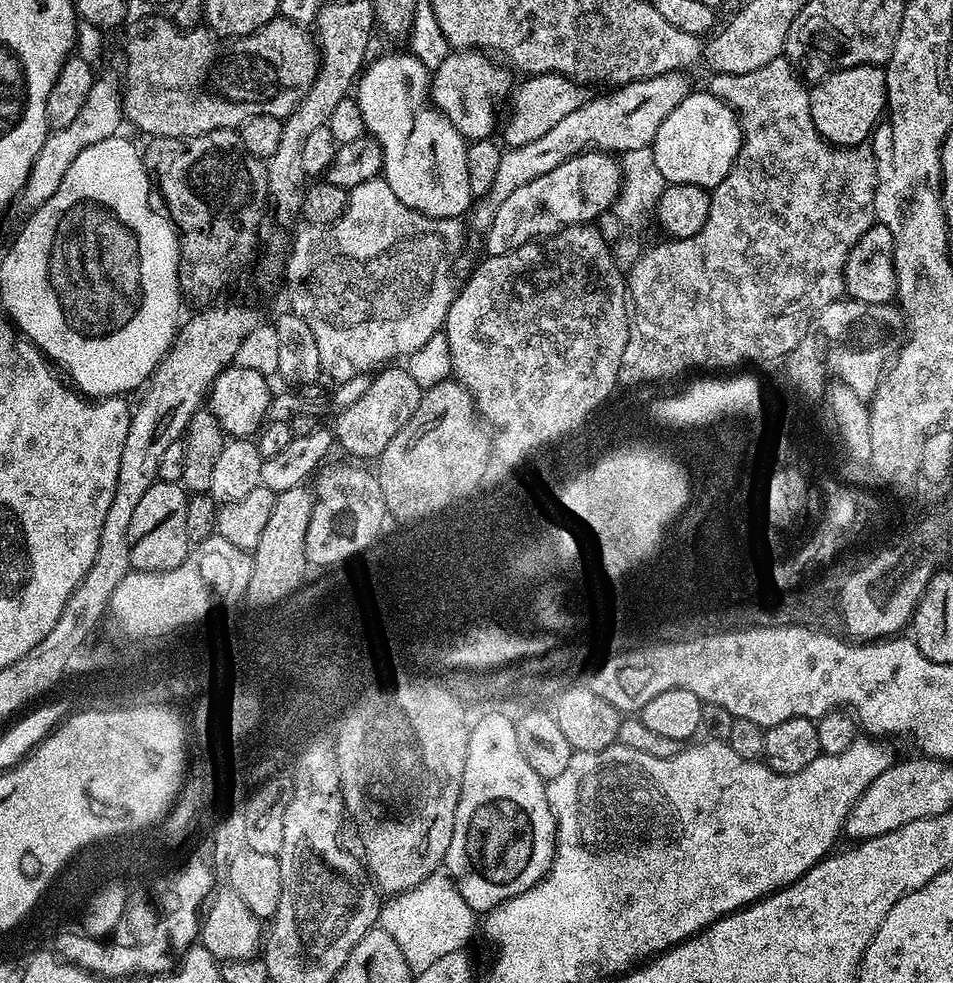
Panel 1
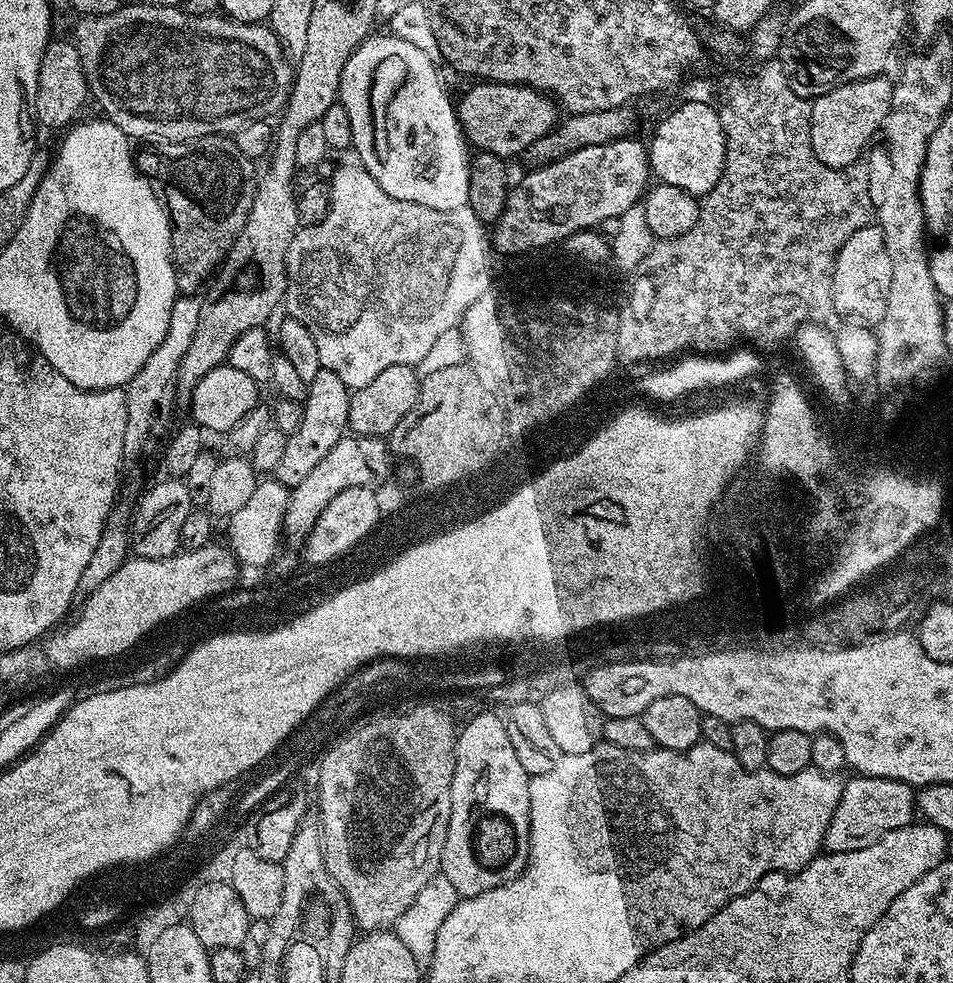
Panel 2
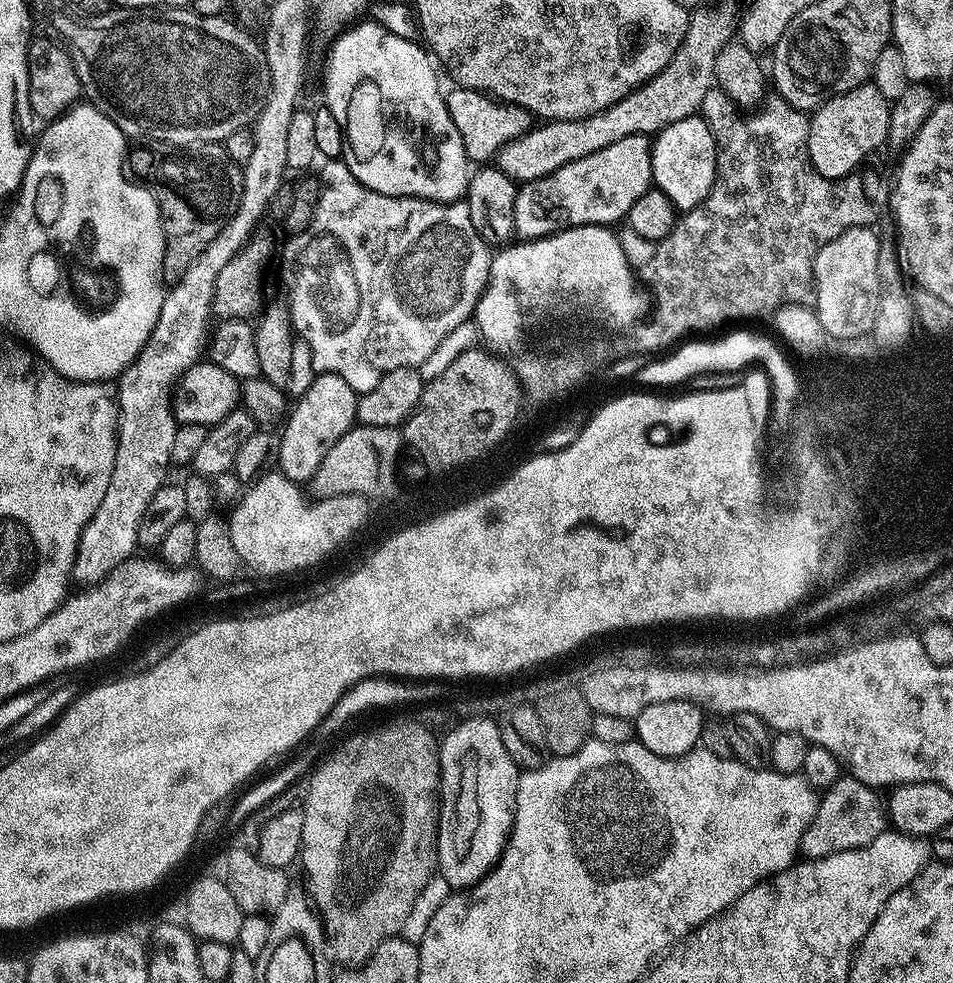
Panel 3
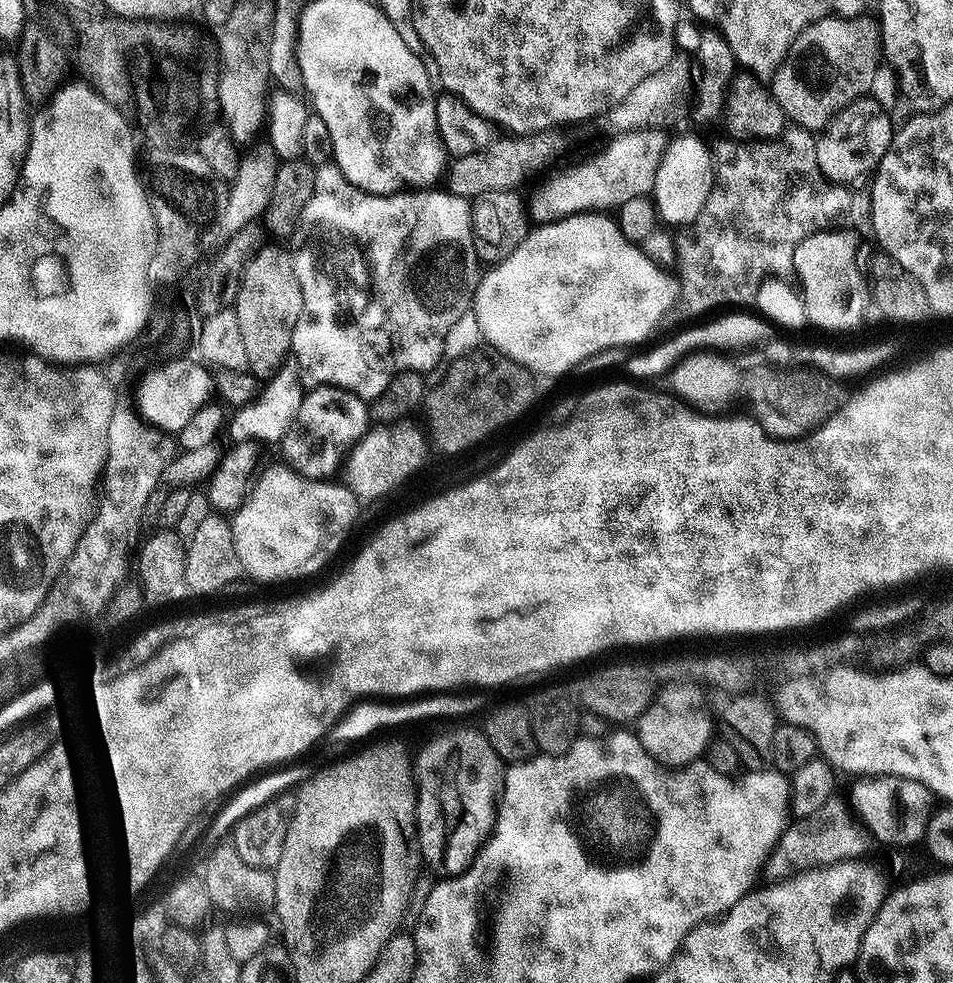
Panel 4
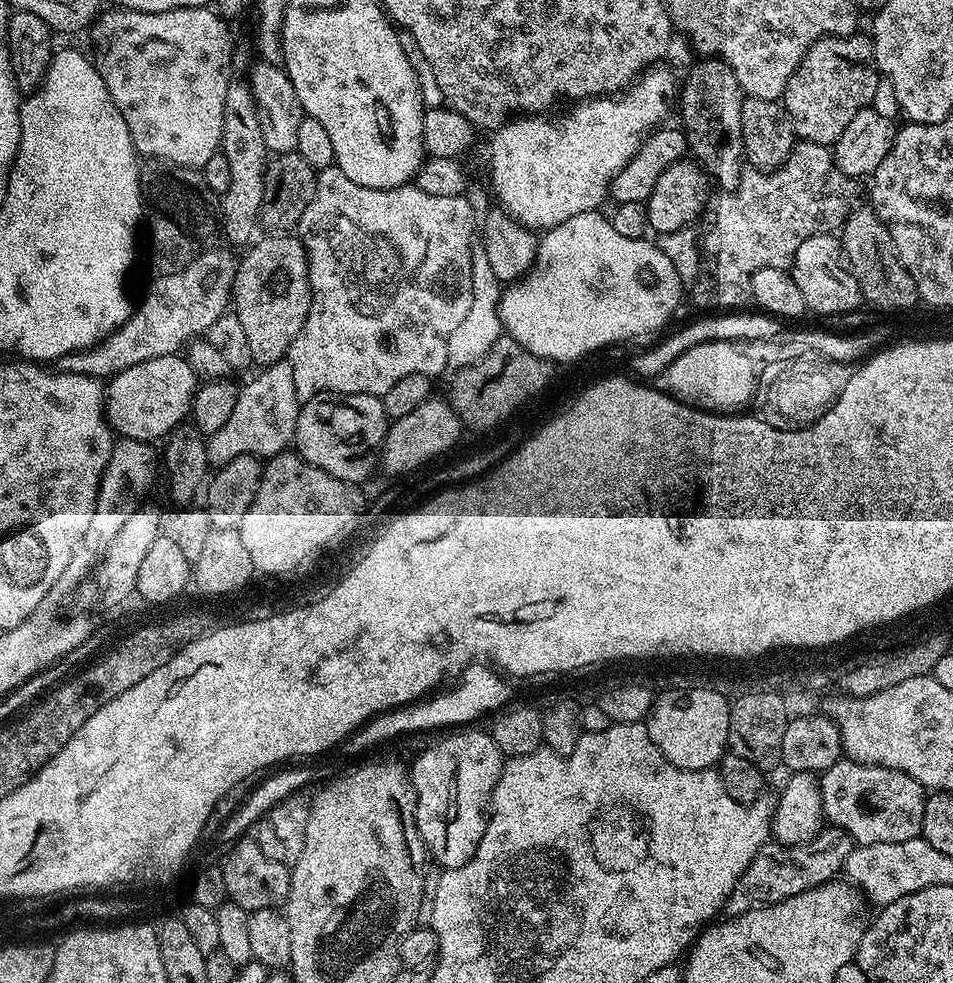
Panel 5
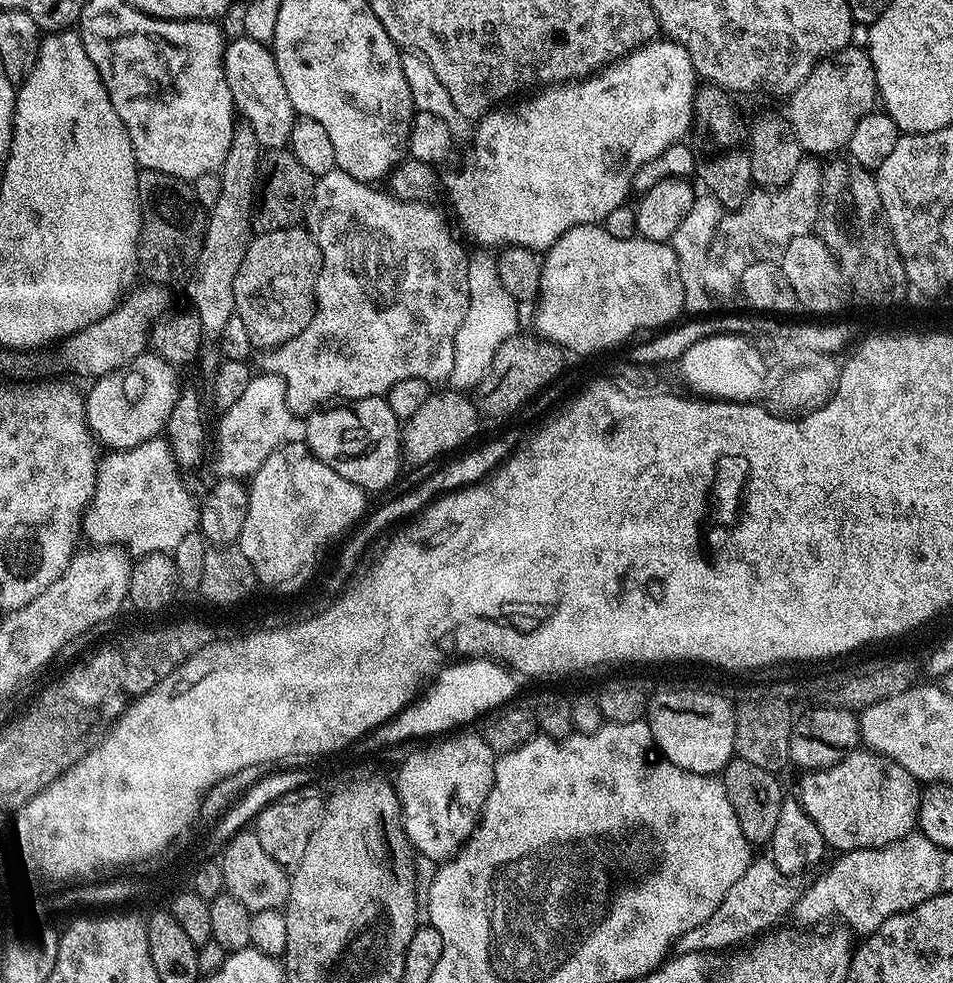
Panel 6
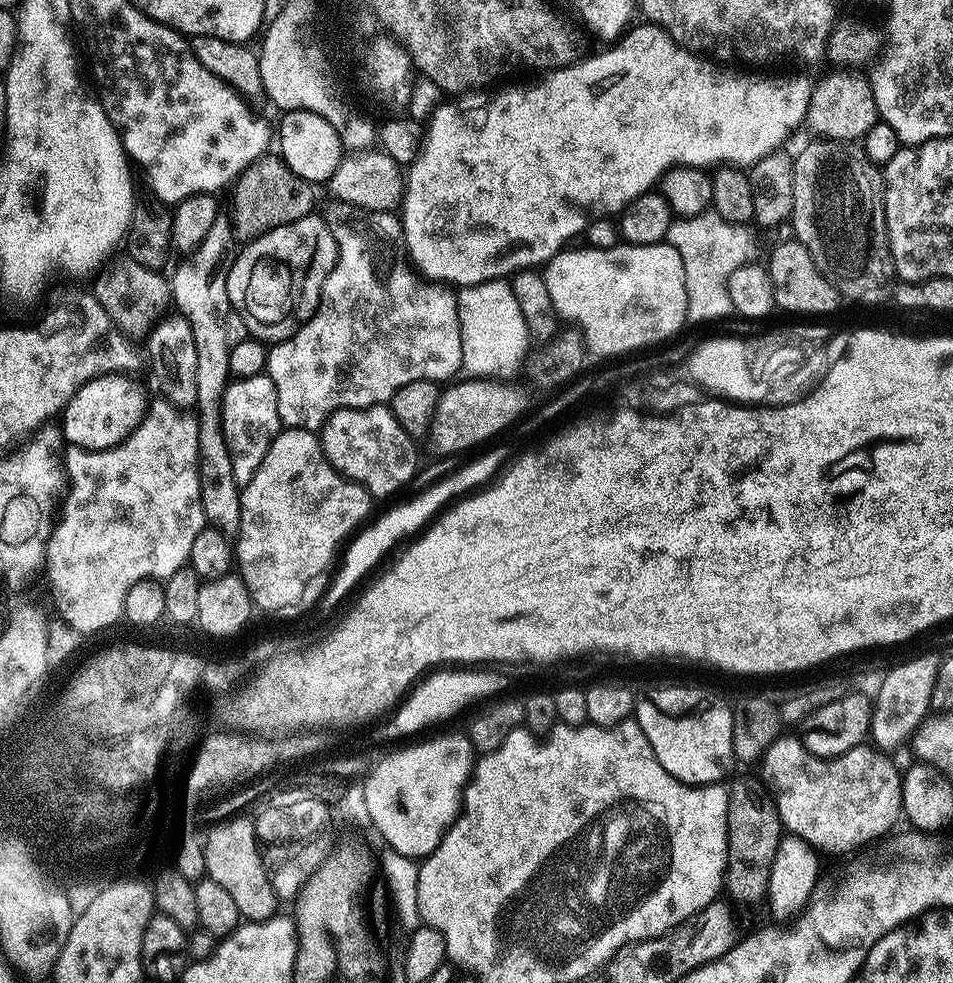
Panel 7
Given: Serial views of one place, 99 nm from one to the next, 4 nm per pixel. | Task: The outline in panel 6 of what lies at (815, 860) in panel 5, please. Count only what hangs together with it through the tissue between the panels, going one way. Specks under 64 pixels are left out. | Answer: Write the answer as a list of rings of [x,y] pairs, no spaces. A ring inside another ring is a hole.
[[[757,857],[749,864],[742,878],[734,882],[718,909],[702,924],[687,931],[677,940],[679,953],[708,954],[710,950],[728,948],[776,923],[793,911],[798,899],[795,881],[784,873],[777,873],[776,864],[769,858]]]

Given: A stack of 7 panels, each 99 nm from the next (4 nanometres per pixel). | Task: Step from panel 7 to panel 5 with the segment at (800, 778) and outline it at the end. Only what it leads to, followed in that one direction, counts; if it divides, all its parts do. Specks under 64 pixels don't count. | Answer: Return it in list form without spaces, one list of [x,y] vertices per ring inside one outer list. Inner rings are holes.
[[[841,758],[834,766],[826,769],[819,777],[819,781],[827,823],[833,828],[843,830],[857,845],[874,842],[906,842],[920,836],[926,789],[923,784],[910,778],[910,774],[893,768],[883,768],[877,764],[859,764],[857,760]]]

